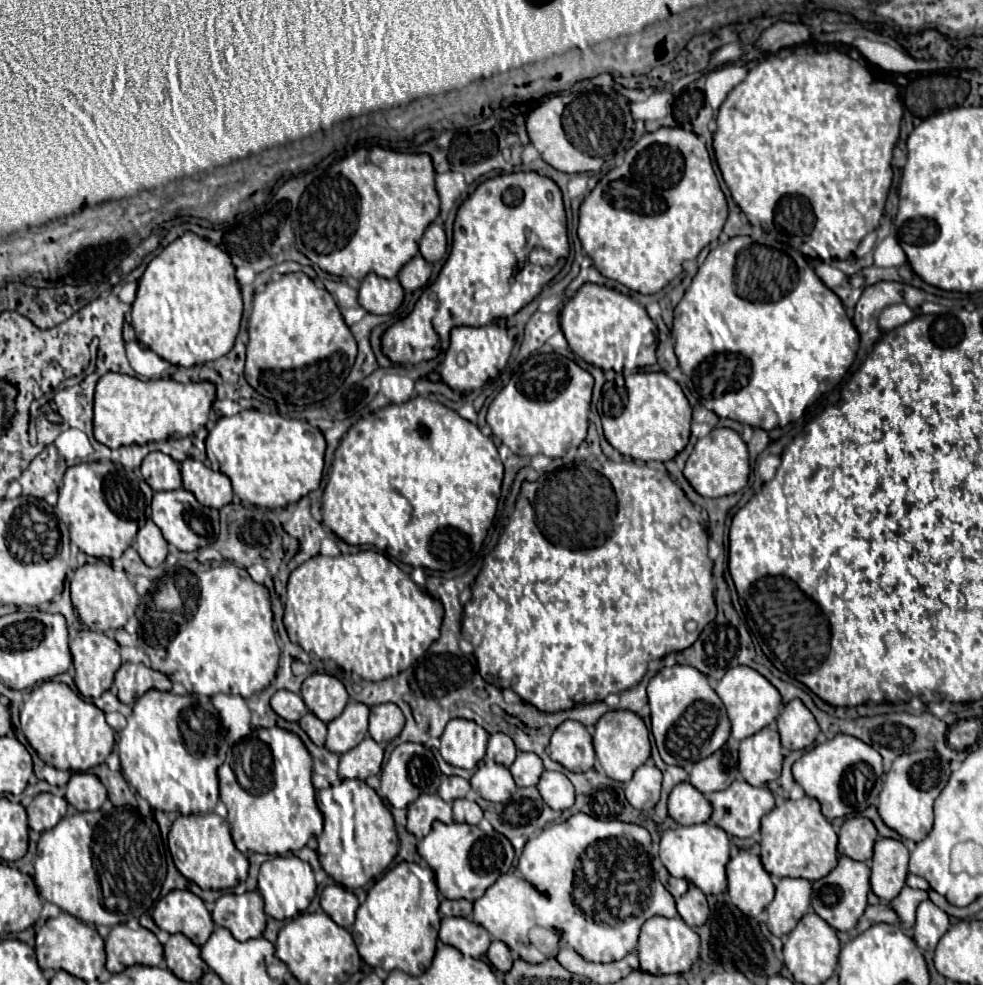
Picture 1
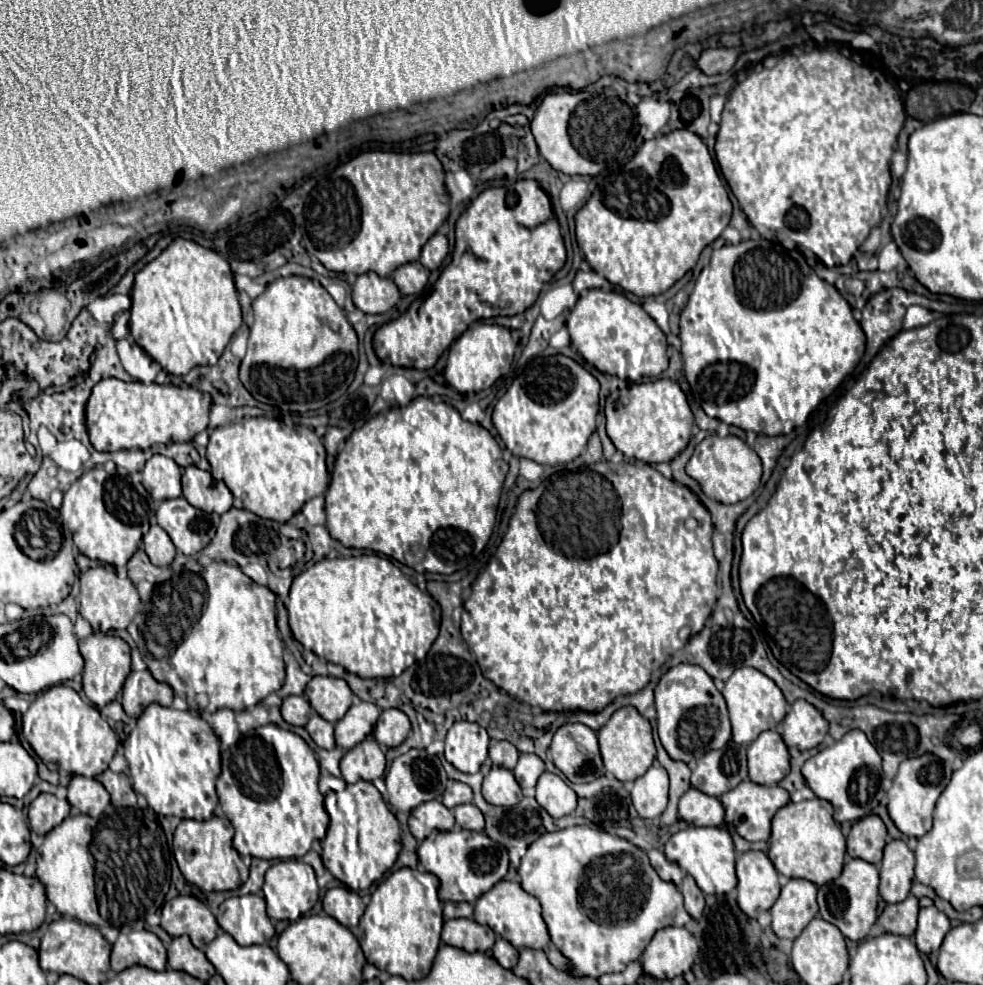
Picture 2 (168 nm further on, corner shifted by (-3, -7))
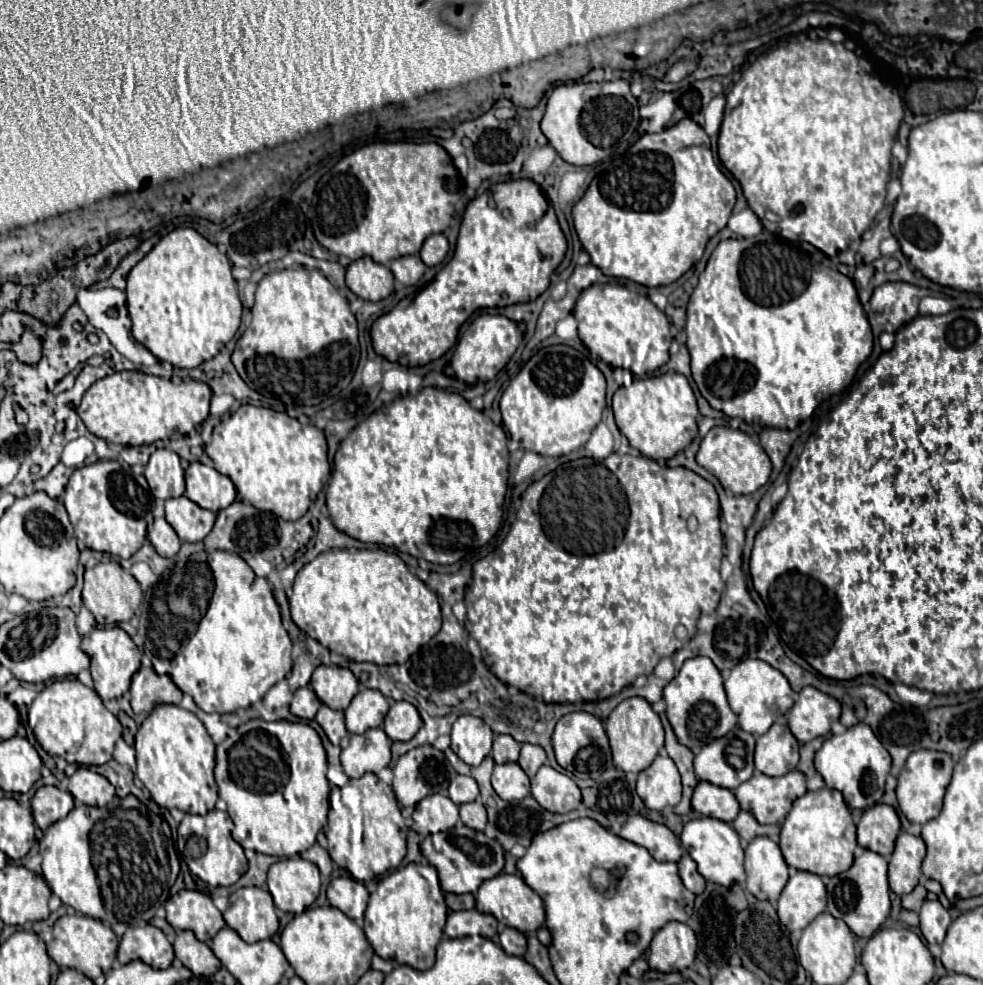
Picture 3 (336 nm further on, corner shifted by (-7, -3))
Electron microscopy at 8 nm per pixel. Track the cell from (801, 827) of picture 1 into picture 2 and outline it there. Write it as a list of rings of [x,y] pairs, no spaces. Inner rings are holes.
[[[813,798],[783,806],[773,818],[769,858],[777,872],[787,878],[805,878],[817,886],[835,880],[843,870],[845,836],[841,834],[839,824],[833,820],[831,802]]]

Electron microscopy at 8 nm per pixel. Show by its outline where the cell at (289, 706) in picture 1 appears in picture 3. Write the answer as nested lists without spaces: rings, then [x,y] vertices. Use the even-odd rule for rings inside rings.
[[[299,688],[297,692],[293,692],[293,700],[291,700],[291,714],[295,714],[301,720],[313,720],[317,710],[319,710],[321,702],[317,698],[317,694],[311,688]]]

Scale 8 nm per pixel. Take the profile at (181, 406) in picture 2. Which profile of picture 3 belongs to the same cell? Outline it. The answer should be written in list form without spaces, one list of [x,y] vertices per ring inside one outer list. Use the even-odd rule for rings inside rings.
[[[115,372],[97,380],[77,406],[87,430],[107,442],[141,446],[169,438],[171,434],[189,434],[209,416],[211,388],[190,377],[164,378],[143,372]]]

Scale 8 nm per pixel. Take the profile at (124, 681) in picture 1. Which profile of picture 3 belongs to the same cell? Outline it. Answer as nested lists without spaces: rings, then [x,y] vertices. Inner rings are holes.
[[[141,668],[131,682],[131,708],[135,714],[149,714],[159,704],[179,704],[183,692],[169,676],[155,674],[153,668]]]

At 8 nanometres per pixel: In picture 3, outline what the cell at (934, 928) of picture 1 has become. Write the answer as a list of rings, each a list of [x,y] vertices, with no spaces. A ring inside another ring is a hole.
[[[927,900],[919,912],[921,918],[921,934],[929,944],[941,944],[947,928],[951,924],[951,914],[941,906],[941,902]]]

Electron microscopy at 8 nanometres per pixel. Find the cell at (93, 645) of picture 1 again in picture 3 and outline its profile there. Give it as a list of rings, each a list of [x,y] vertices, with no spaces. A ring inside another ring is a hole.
[[[95,628],[91,634],[83,636],[81,648],[91,656],[91,676],[95,682],[95,692],[101,696],[101,700],[107,702],[121,698],[129,690],[131,678],[139,670],[141,662],[141,652],[135,646],[135,642],[129,638],[129,634],[121,628],[111,628],[111,630]]]

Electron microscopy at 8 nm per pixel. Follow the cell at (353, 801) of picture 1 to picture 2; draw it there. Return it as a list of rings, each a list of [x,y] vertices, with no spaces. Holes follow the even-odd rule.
[[[359,780],[357,784],[349,784],[340,793],[331,791],[324,798],[324,807],[327,811],[330,823],[325,838],[321,840],[321,858],[325,868],[351,890],[365,890],[373,885],[397,860],[401,850],[401,838],[399,838],[399,822],[393,816],[393,812],[387,808],[381,792],[365,780]]]

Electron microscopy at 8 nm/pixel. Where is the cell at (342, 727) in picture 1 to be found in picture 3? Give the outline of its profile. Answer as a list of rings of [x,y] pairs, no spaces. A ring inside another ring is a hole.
[[[365,688],[353,698],[349,708],[345,710],[345,726],[351,734],[363,734],[365,730],[379,728],[387,710],[387,698],[379,690]]]

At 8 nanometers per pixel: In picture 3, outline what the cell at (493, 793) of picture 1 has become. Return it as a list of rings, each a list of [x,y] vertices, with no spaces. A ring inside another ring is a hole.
[[[499,764],[493,770],[491,784],[501,800],[521,800],[529,796],[531,784],[527,774],[521,770],[519,764]]]

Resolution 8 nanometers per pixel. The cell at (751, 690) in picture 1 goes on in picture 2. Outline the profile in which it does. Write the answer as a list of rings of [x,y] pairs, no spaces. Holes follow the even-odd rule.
[[[743,666],[731,674],[731,678],[725,682],[723,696],[729,704],[733,740],[737,744],[745,744],[745,746],[751,744],[763,730],[773,730],[787,714],[787,700],[779,690],[779,686],[763,672],[749,666]]]

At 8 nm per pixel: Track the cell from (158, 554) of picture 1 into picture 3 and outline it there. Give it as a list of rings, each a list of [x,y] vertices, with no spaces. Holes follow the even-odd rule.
[[[155,518],[153,526],[149,528],[147,538],[155,546],[155,550],[159,550],[159,554],[163,554],[163,558],[175,556],[179,552],[181,540],[175,534],[175,530],[165,522],[165,518]]]

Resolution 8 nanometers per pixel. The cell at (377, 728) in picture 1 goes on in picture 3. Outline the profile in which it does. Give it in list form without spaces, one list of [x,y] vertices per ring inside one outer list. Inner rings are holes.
[[[393,702],[387,716],[383,730],[391,740],[407,742],[411,740],[417,730],[421,728],[421,716],[409,702]]]

